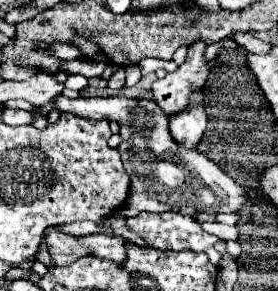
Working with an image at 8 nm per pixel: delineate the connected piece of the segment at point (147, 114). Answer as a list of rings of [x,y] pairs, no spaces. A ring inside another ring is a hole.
[[[57,96],[57,100],[49,102],[43,108],[37,108],[33,116],[47,114],[55,104],[61,112],[73,112],[83,118],[119,122],[121,144],[117,150],[123,158],[127,174],[131,176],[131,190],[123,206],[127,214],[167,212],[167,210],[189,216],[193,212],[219,214],[219,212],[239,212],[251,204],[243,188],[237,182],[233,182],[203,152],[199,152],[197,148],[185,148],[183,144],[171,138],[169,118],[157,106],[155,100],[133,100],[125,96],[69,100],[65,96]]]

